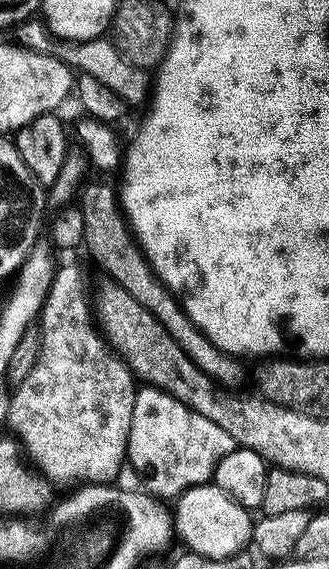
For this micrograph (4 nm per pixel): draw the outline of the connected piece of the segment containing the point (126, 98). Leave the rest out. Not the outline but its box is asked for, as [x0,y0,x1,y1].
[16,19,151,106]

